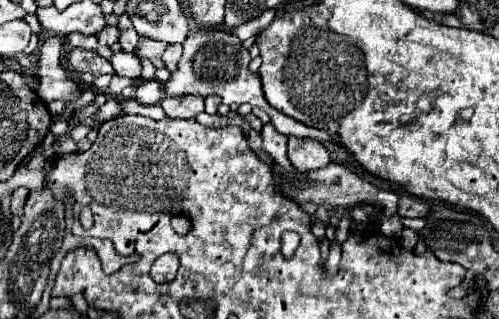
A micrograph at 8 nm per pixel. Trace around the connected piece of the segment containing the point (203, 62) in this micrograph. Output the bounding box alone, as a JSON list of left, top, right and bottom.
[162,28,334,142]

